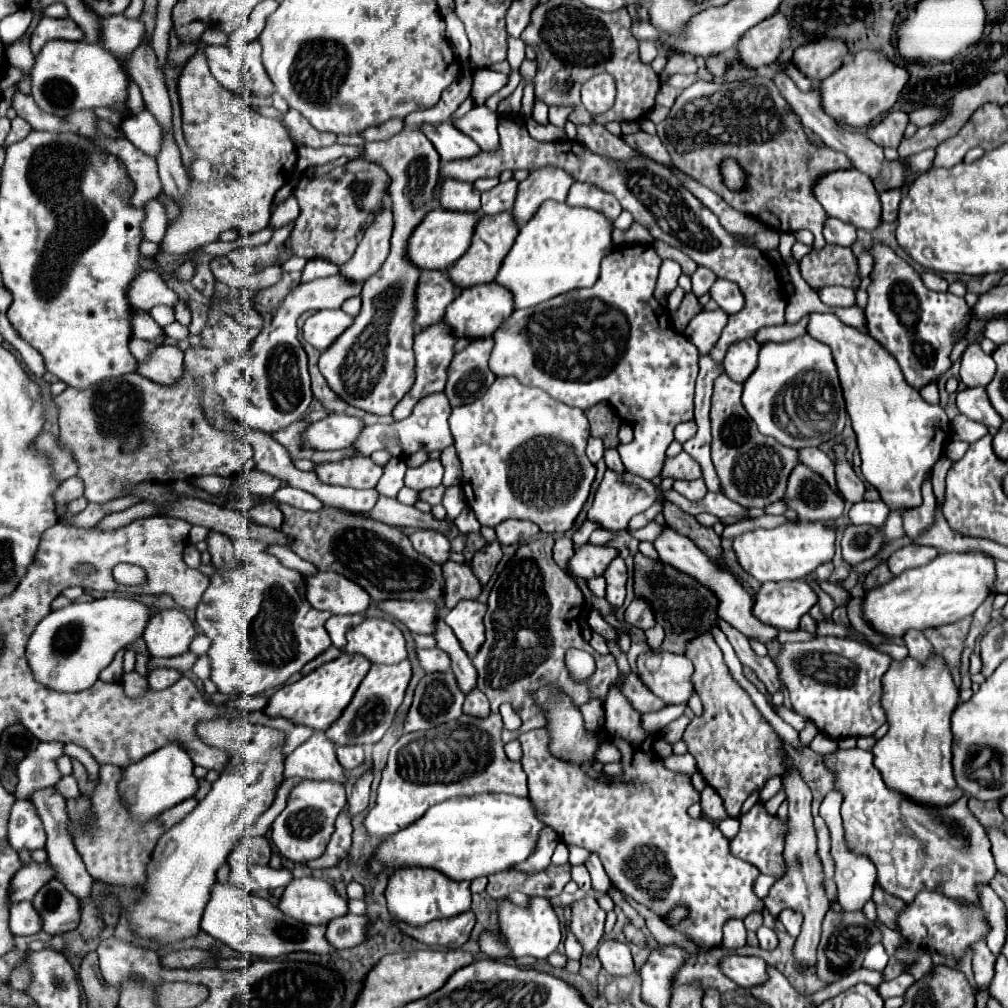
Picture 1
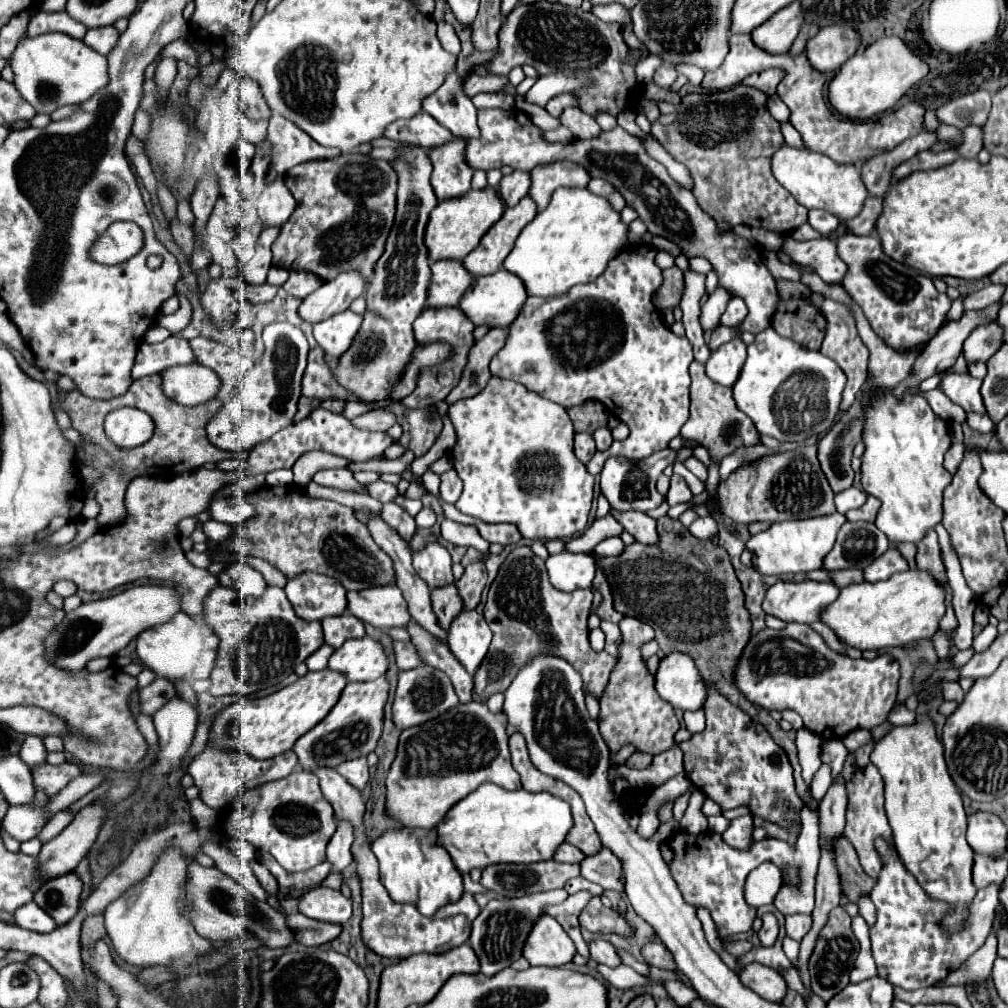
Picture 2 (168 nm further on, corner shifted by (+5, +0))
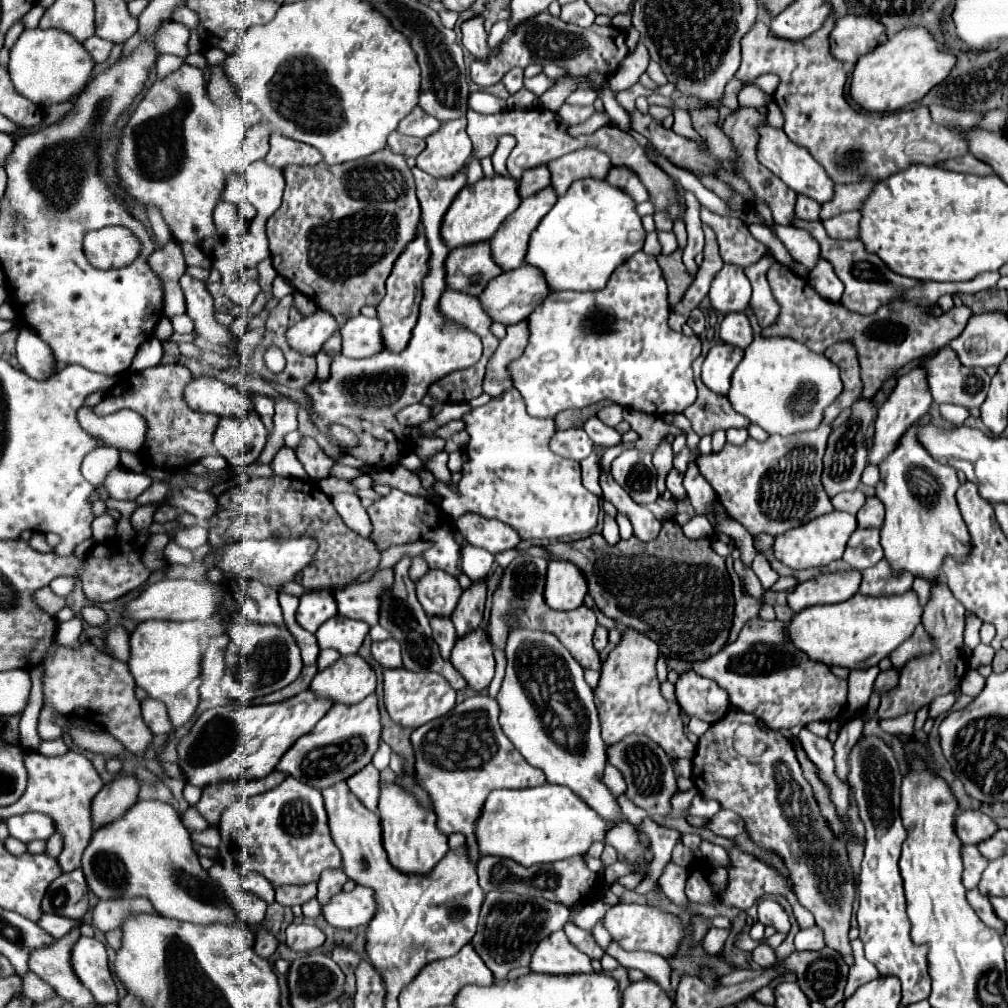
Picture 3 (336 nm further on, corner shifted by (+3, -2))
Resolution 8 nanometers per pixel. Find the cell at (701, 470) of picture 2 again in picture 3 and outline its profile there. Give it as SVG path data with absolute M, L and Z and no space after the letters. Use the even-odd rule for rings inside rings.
M839 341L831 345L825 351L825 357L839 365L843 393L833 405L829 405L829 409L825 409L825 421L815 431L803 431L789 437L771 435L765 443L759 443L749 437L743 447L725 445L721 453L699 455L697 459L701 475L715 489L717 499L721 501L729 517L739 521L751 535L779 535L787 529L793 529L833 511L831 499L821 483L821 459L825 453L827 437L831 433L831 421L841 413L841 409L851 407L861 397L863 381L859 353L851 341Z

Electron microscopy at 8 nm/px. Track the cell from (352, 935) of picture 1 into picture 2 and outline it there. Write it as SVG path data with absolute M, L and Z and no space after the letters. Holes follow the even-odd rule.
M287 915L287 923L295 927L295 935L299 935L299 945L305 947L319 947L323 943L333 941L341 933L341 925L333 923L321 923L315 919L309 919L305 915Z

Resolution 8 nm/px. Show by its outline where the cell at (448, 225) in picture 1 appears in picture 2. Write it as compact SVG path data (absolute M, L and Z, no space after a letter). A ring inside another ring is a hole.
M485 187L485 189L471 189L467 195L461 195L459 199L445 199L441 201L435 211L431 213L427 231L425 231L425 245L429 249L429 259L463 259L469 255L481 241L481 237L495 225L505 211L505 201L499 195L497 187Z

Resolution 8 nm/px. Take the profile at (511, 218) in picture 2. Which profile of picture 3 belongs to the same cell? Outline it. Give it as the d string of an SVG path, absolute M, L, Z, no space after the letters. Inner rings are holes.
M543 189L541 193L527 197L521 201L519 209L507 217L501 229L491 237L491 253L493 261L501 265L503 271L511 271L523 265L527 239L531 231L539 225L539 221L551 211L557 195L553 189Z

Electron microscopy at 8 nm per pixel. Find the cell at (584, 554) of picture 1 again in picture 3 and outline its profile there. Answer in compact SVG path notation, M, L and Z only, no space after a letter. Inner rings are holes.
M551 561L547 567L545 601L559 611L575 609L583 603L587 593L587 579L583 571L571 561Z

